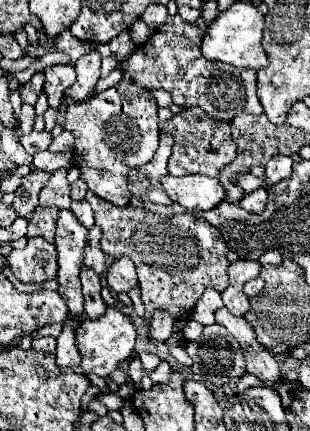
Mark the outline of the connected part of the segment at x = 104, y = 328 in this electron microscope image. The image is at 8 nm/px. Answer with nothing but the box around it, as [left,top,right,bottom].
[77,308,135,378]

